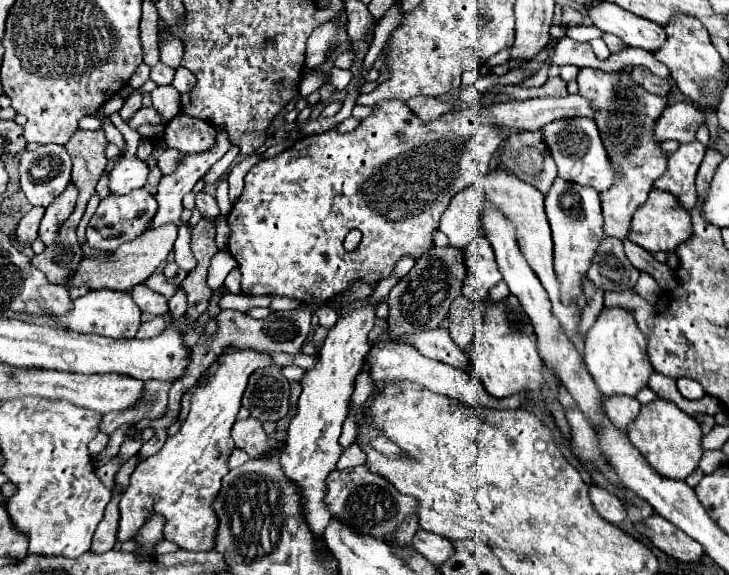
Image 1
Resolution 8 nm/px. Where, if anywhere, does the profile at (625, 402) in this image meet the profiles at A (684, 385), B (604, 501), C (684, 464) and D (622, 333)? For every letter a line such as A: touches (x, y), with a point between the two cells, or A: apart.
A: apart
B: apart
C: touches (633, 419)
D: touches (620, 394)

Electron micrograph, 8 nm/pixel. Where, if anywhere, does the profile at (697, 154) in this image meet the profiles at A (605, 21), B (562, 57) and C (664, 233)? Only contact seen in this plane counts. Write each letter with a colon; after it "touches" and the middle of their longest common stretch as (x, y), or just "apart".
A: apart
B: apart
C: touches (673, 196)

